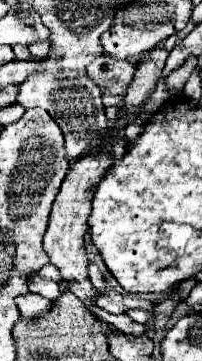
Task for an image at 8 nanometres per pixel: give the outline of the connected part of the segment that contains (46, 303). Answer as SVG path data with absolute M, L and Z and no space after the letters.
M32 292L18 296L16 304L18 304L18 310L24 318L38 318L44 312L48 312L50 306L52 306L52 302L48 298L42 298L42 296L32 294Z

